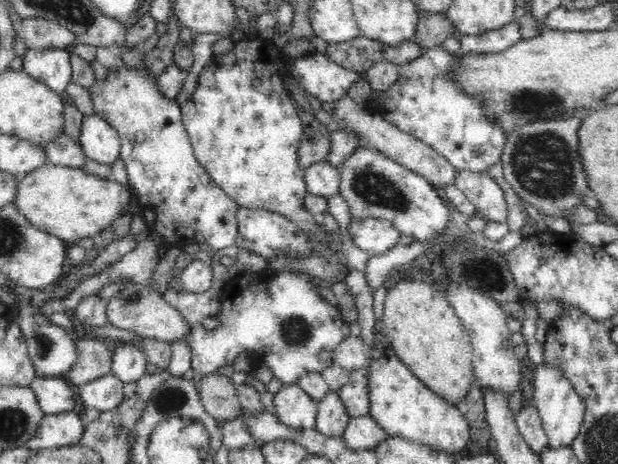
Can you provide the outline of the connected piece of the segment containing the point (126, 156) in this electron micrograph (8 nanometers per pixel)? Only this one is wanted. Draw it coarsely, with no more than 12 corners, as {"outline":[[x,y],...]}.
{"outline":[[123,66],[89,89],[119,135],[139,242],[43,314],[72,316],[163,251],[236,244],[240,206],[199,164],[181,104]]}

